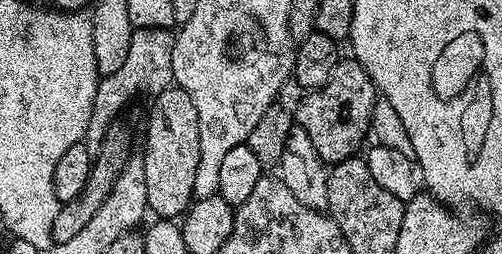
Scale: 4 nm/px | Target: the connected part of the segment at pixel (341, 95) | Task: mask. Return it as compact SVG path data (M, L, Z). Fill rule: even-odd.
M342 58L327 85L308 92L298 107L295 107L296 122L311 137L315 153L321 160L332 165L344 159L354 158L362 150L361 142L370 134L373 122L373 106L379 98L377 87L371 77L352 58Z

